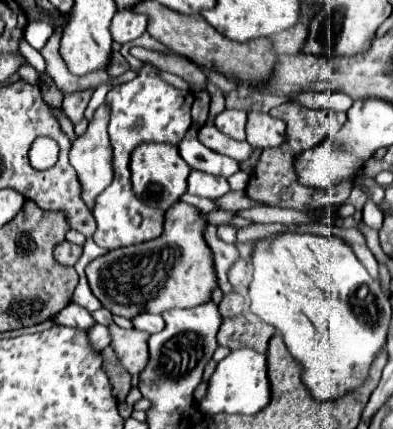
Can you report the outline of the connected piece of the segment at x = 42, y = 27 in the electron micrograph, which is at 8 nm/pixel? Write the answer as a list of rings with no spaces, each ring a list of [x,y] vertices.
[[[29,18],[29,30],[25,34],[25,40],[41,52],[41,48],[47,44],[49,36],[53,34],[53,28],[51,28],[51,20],[39,20],[39,22],[33,22]]]

